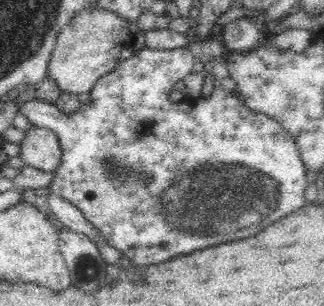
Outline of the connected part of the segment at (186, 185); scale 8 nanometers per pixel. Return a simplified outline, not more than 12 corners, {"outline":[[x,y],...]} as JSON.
{"outline":[[185,46],[66,114],[49,189],[136,265],[306,205],[292,137]]}

